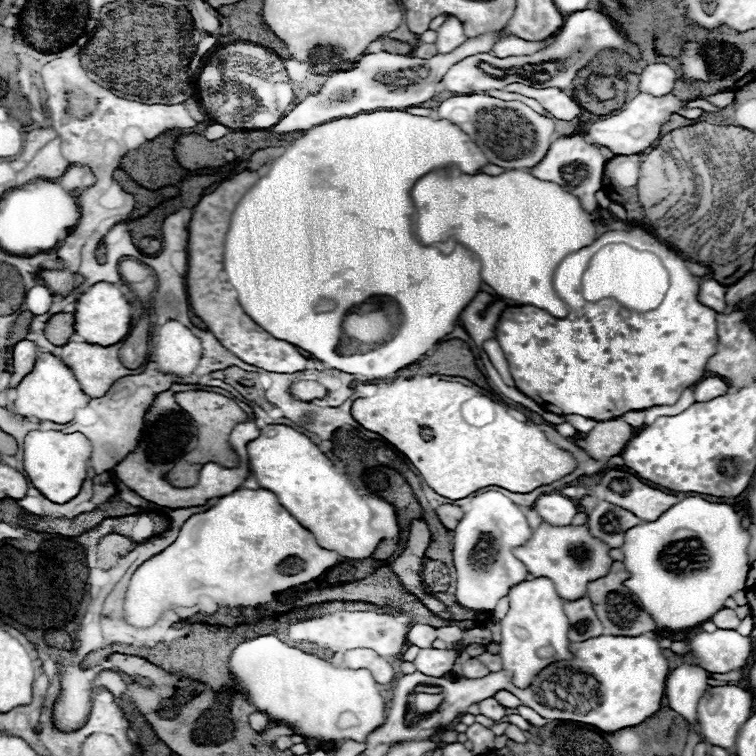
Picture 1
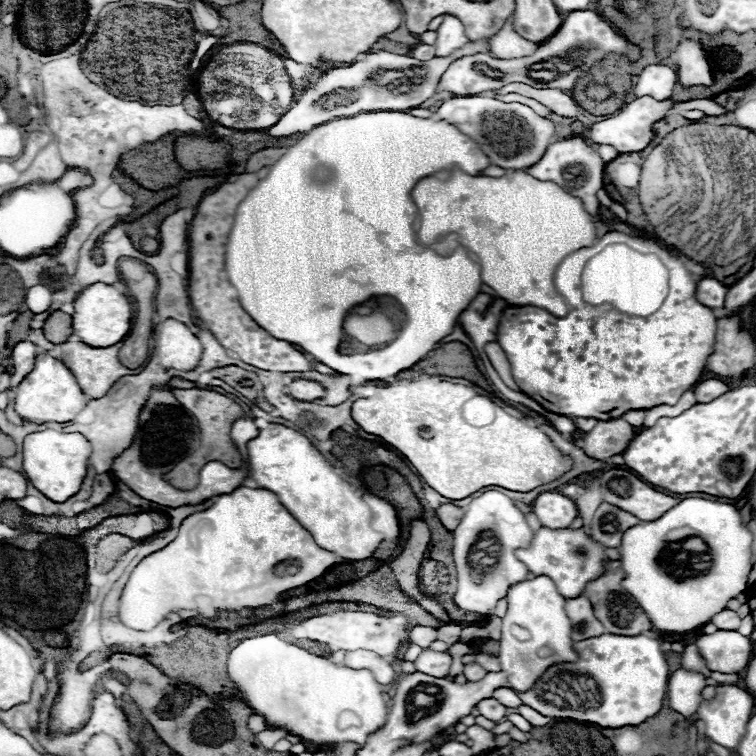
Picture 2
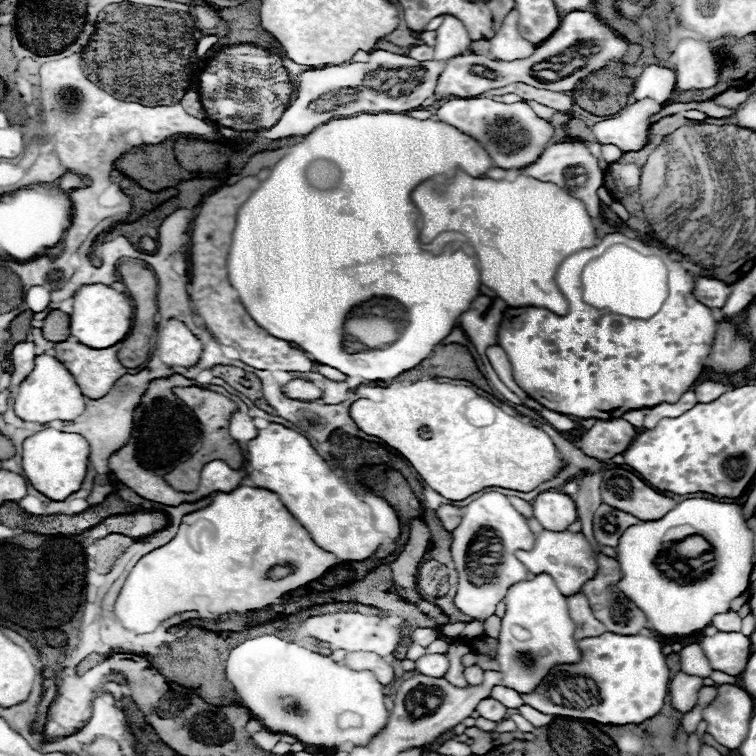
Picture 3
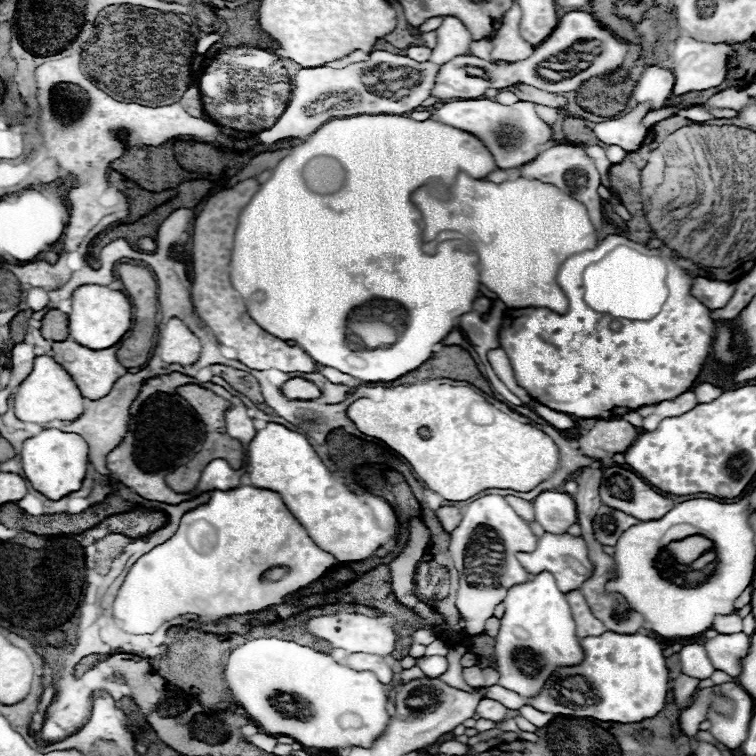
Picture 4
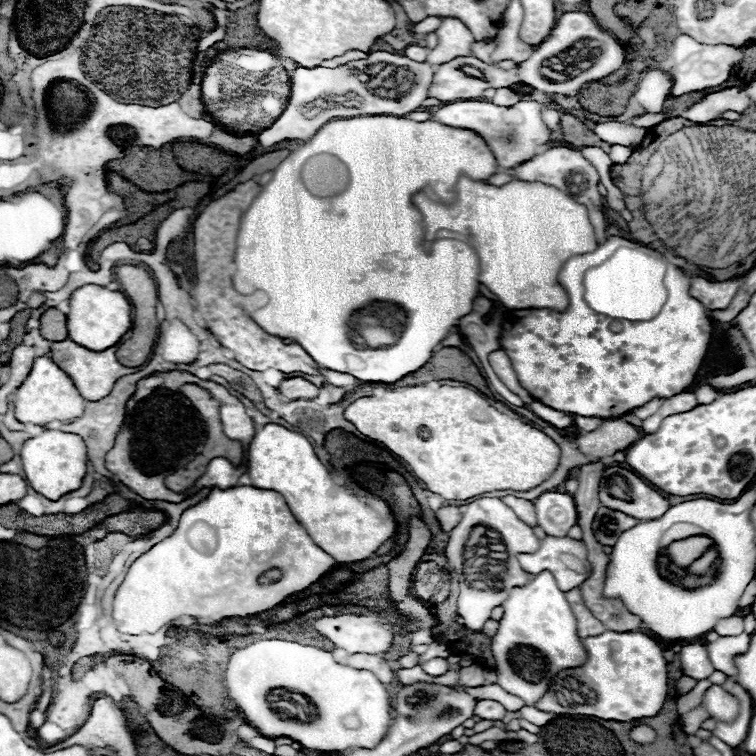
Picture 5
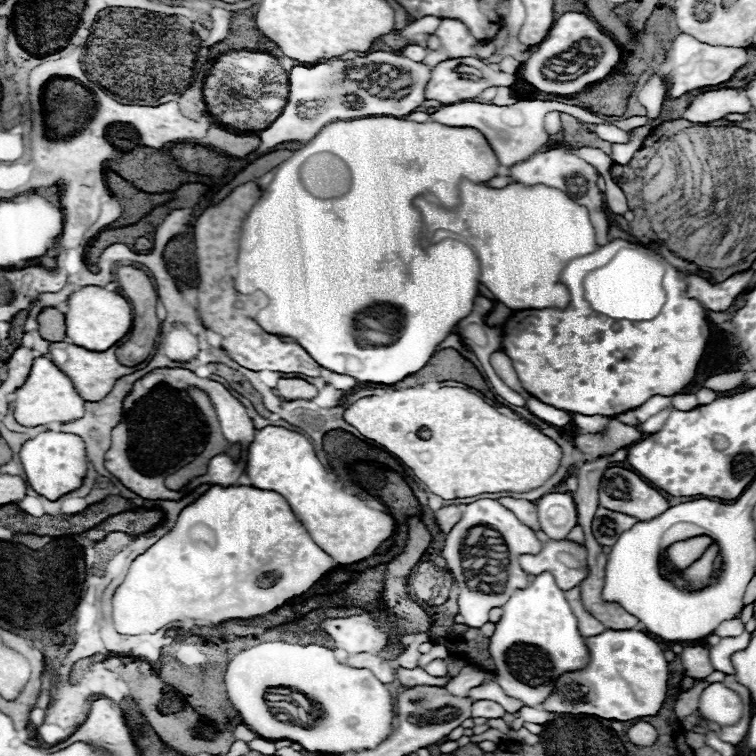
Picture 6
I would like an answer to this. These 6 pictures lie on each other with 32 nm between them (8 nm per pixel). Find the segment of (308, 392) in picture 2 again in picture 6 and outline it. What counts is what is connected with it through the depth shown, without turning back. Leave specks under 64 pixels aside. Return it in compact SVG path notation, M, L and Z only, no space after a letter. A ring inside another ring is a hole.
M280 378L276 384L276 394L284 400L310 400L318 390L300 378Z

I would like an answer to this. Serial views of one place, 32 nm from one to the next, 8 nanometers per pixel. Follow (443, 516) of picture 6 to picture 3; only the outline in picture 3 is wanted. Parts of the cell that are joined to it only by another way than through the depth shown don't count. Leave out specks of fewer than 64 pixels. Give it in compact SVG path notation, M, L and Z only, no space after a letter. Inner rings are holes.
M446 504L446 506L440 506L440 508L436 510L436 516L440 518L440 522L442 522L444 530L452 532L452 530L454 530L454 528L460 524L462 510L460 510L460 508L456 508L456 506L450 506L450 504Z

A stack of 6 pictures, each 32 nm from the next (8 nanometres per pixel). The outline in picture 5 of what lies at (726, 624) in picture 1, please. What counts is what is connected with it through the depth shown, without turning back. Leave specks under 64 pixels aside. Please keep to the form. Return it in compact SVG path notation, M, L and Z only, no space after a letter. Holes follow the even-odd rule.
M732 616L732 618L720 620L718 622L718 628L714 628L714 632L720 634L720 636L736 636L736 634L742 634L744 632L742 618L740 616Z

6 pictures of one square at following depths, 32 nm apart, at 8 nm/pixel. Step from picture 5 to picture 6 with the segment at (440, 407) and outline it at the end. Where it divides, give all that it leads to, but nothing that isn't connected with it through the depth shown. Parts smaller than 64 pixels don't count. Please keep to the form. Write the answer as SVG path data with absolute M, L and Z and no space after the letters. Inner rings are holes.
M430 384L416 388L392 390L384 396L366 396L356 400L346 412L344 420L354 426L364 438L380 444L392 456L396 456L404 466L408 466L420 484L424 484L432 494L454 500L478 496L482 492L530 492L540 488L560 464L560 446L536 430L522 418L512 420L496 412L480 396L472 394L468 388L436 388ZM420 428L428 428L432 436L428 440L418 436Z

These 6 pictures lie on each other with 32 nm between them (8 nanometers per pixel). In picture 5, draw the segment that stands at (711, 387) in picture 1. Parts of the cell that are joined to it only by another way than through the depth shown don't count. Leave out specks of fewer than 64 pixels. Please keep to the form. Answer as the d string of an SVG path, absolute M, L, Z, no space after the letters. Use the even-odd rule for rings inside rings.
M700 386L698 390L696 390L696 398L698 398L698 404L710 404L712 400L716 400L720 396L720 392L718 390L714 390L714 388L710 388L710 386Z

